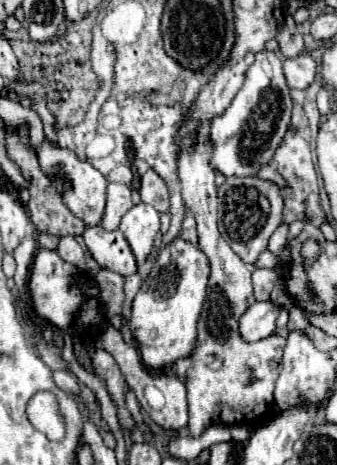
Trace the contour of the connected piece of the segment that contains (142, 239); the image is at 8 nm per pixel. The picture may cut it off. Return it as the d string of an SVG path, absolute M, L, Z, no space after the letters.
M140 203L140 205L132 207L122 217L120 231L128 239L128 243L132 247L132 253L136 257L136 263L142 265L152 251L156 233L160 231L158 211L154 207L148 207L146 203Z

